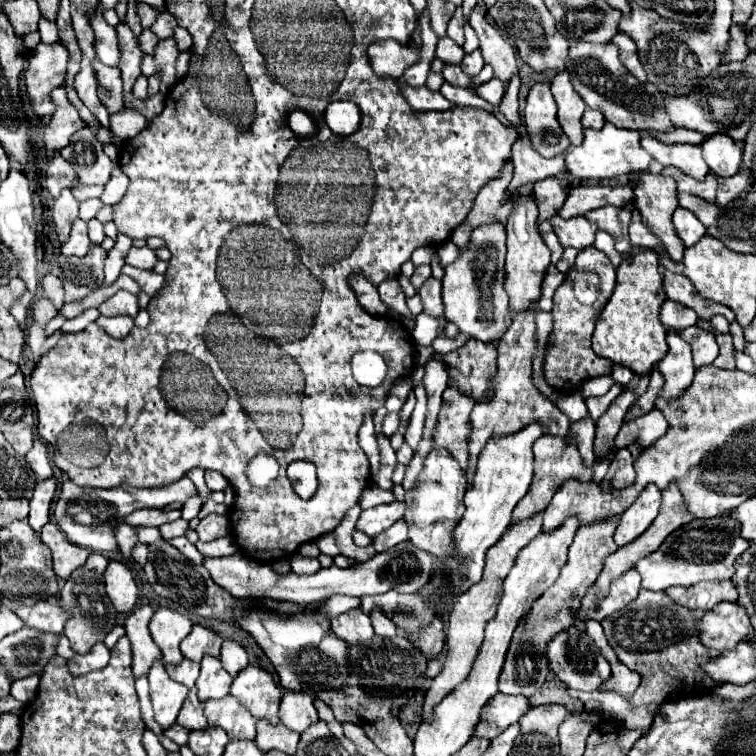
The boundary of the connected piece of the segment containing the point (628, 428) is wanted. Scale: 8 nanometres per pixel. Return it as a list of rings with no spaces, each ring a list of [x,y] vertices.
[[[654,408],[648,414],[634,418],[628,424],[622,424],[622,430],[616,436],[616,448],[626,448],[628,444],[640,444],[640,448],[650,448],[664,436],[666,430],[668,422],[664,414]]]

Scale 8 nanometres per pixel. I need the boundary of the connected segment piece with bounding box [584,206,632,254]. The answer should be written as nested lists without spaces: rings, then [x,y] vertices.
[[[604,206],[598,210],[592,210],[584,214],[584,218],[592,220],[598,230],[608,232],[614,238],[614,248],[620,254],[630,254],[632,246],[628,240],[628,224],[630,224],[630,210],[616,208],[616,206]]]

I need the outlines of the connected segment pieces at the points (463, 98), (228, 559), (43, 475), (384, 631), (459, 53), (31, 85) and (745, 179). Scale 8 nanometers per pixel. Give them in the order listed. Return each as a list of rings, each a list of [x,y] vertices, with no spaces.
[[[446,82],[442,84],[440,92],[442,92],[444,98],[448,98],[448,100],[450,100],[452,104],[456,104],[456,106],[476,106],[476,108],[484,108],[484,110],[494,112],[496,118],[498,118],[502,124],[508,126],[508,120],[506,120],[492,104],[486,104],[486,100],[482,100],[476,92],[472,92],[472,90],[468,90],[468,88],[456,88],[456,86],[446,84]]]
[[[402,542],[396,544],[394,548],[388,548],[386,552],[370,558],[368,562],[362,562],[354,568],[338,568],[338,566],[330,566],[330,568],[322,568],[320,572],[306,576],[306,574],[286,574],[280,576],[276,574],[268,564],[256,562],[250,556],[236,552],[232,556],[224,556],[224,558],[204,558],[204,566],[208,568],[210,576],[214,578],[214,582],[218,586],[222,586],[224,590],[228,590],[232,596],[236,598],[274,598],[274,600],[290,600],[302,606],[316,606],[322,604],[324,600],[328,600],[334,594],[346,594],[346,596],[374,596],[374,594],[384,594],[388,590],[396,590],[402,594],[412,594],[418,592],[432,574],[436,558],[430,556],[428,552],[416,548],[412,542]]]
[[[34,440],[34,446],[32,450],[26,454],[28,458],[28,464],[30,468],[36,472],[36,478],[38,480],[46,480],[52,476],[52,466],[50,466],[50,460],[48,460],[48,448],[42,440]]]
[[[376,608],[376,612],[371,612],[370,619],[374,632],[382,638],[392,638],[396,634],[402,634],[402,630],[396,628],[396,624],[392,624],[392,620],[388,620],[388,616],[384,616],[384,612],[380,612],[380,608]]]
[[[444,36],[438,40],[436,56],[446,64],[460,64],[464,58],[464,50],[458,44],[452,44],[452,40],[448,36]]]
[[[38,44],[28,56],[28,68],[24,70],[26,92],[34,110],[34,116],[44,118],[50,116],[56,108],[48,100],[50,92],[64,84],[68,62],[68,50],[56,44]]]
[[[744,170],[742,174],[738,172],[736,176],[730,176],[730,178],[718,178],[720,188],[718,188],[718,194],[716,194],[714,204],[716,206],[726,206],[728,202],[736,200],[740,196],[740,192],[748,188],[750,180],[752,180],[752,176],[750,176],[748,170]]]

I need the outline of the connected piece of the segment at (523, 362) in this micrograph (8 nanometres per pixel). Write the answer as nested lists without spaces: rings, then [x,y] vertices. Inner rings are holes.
[[[536,308],[518,314],[512,324],[510,330],[502,336],[498,348],[498,358],[496,358],[496,382],[492,382],[492,388],[484,394],[484,400],[478,400],[472,416],[470,416],[470,424],[472,424],[472,436],[468,438],[468,452],[470,452],[470,460],[468,460],[468,468],[466,468],[466,478],[468,478],[468,486],[472,486],[472,476],[476,472],[476,460],[484,448],[484,444],[492,438],[492,436],[508,436],[510,432],[520,432],[520,428],[524,428],[524,424],[530,424],[532,420],[540,420],[540,424],[548,424],[548,432],[552,436],[566,436],[568,428],[570,428],[570,420],[558,410],[556,404],[552,404],[550,400],[546,400],[536,386],[532,384],[530,376],[532,376],[532,358],[536,354],[536,342],[534,342],[534,334],[536,334],[536,324],[534,324],[534,316],[536,316]]]

